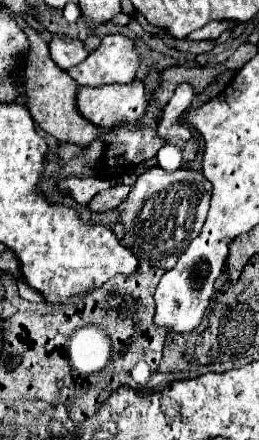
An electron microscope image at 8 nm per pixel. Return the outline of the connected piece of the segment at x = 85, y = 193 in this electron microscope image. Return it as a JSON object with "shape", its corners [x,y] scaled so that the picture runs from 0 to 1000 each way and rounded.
{"shape":[[[363,400],[363,405],[324,405],[324,409],[301,409],[301,405],[255,405],[224,418],[232,432],[263,432],[270,445],[301,459],[301,464],[347,464],[355,450],[409,432],[409,423],[425,423],[425,409],[409,409],[402,400]]]}

